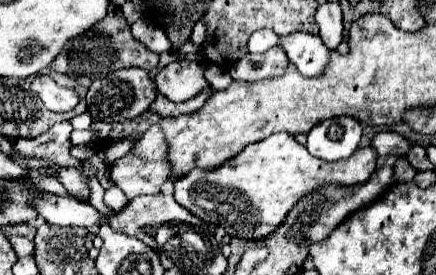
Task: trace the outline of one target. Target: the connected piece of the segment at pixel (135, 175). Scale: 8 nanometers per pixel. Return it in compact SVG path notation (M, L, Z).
M150 127L146 135L124 155L124 167L110 167L110 179L118 185L128 199L138 195L156 195L166 179L170 179L170 163L166 163L166 139L158 127Z

